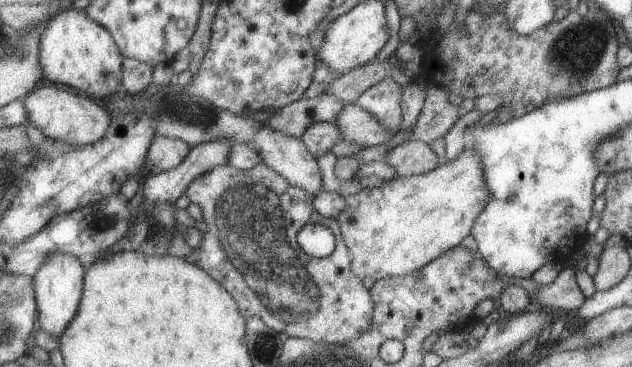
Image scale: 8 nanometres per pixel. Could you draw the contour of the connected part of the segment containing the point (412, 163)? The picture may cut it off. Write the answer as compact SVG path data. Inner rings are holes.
M408 141L395 146L388 152L384 161L394 167L396 175L404 177L422 175L440 165L430 144L423 141Z

